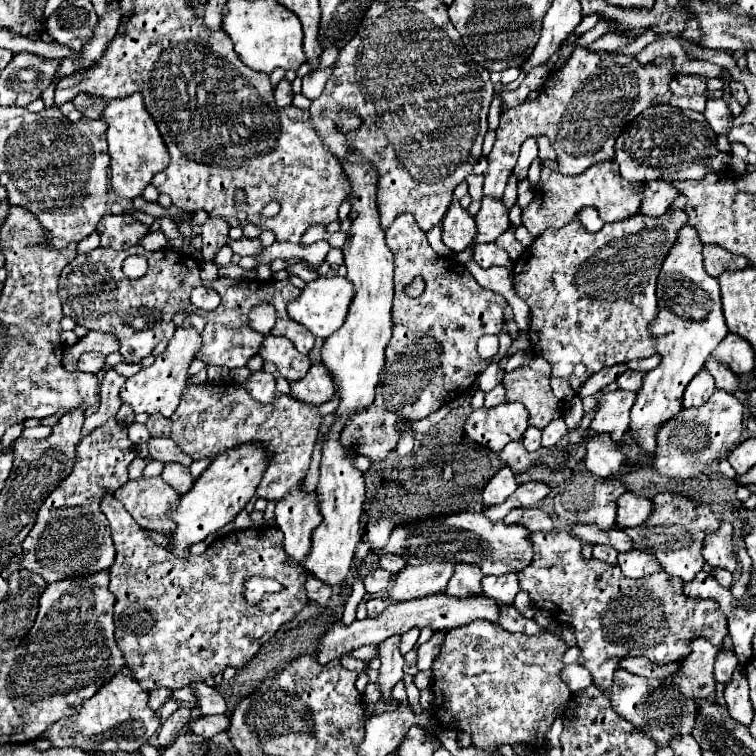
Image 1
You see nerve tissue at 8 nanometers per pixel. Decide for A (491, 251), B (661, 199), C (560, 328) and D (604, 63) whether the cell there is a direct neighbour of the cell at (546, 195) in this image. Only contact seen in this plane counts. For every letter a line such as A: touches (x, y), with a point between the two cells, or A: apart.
A: apart
B: touches (642, 198)
C: touches (555, 227)
D: touches (587, 168)

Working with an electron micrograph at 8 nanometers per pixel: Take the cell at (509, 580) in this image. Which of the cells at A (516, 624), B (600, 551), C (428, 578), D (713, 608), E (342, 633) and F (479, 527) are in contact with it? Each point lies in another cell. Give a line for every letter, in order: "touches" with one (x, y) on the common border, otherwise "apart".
A: touches (505, 603)
B: apart
C: apart
D: touches (518, 581)
E: touches (489, 596)
F: touches (501, 574)

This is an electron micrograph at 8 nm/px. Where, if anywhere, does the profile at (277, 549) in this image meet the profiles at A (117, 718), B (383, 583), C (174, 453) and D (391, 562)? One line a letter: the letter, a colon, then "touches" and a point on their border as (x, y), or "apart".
A: touches (138, 684)
B: apart
C: apart
D: apart

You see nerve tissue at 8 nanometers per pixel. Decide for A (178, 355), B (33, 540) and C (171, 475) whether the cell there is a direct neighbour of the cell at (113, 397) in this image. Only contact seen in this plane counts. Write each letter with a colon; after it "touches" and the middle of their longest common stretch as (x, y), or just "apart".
A: touches (120, 391)
B: touches (98, 426)
C: apart

